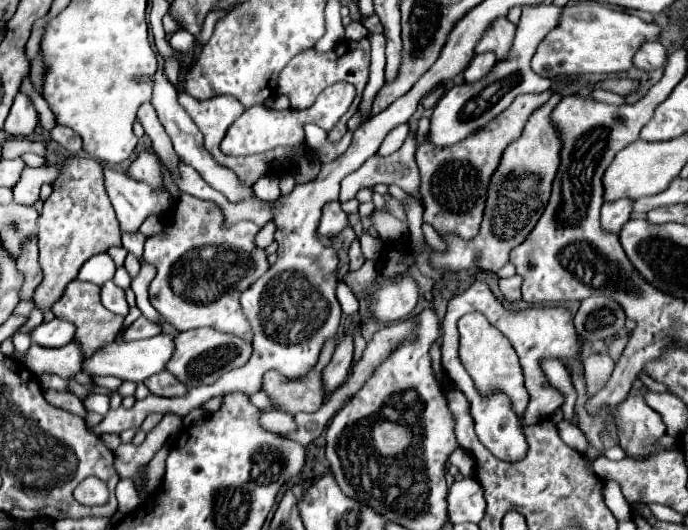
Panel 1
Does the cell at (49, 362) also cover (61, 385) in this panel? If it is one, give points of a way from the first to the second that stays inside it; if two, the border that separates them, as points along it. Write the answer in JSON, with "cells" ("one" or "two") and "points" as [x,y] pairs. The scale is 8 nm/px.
{"cells":"two","points":[[38,376],[44,374],[55,374],[59,375],[61,379],[68,380]]}

